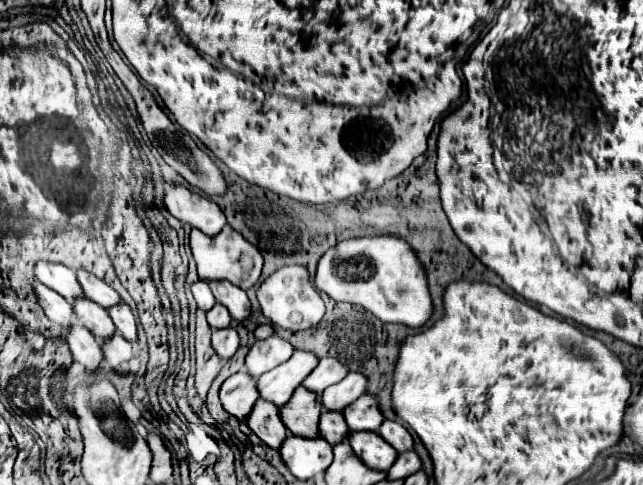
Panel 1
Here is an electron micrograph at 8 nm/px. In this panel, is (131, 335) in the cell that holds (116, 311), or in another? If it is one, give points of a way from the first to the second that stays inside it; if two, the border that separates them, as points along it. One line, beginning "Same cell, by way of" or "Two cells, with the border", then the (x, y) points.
Same cell, by way of (119, 323)

